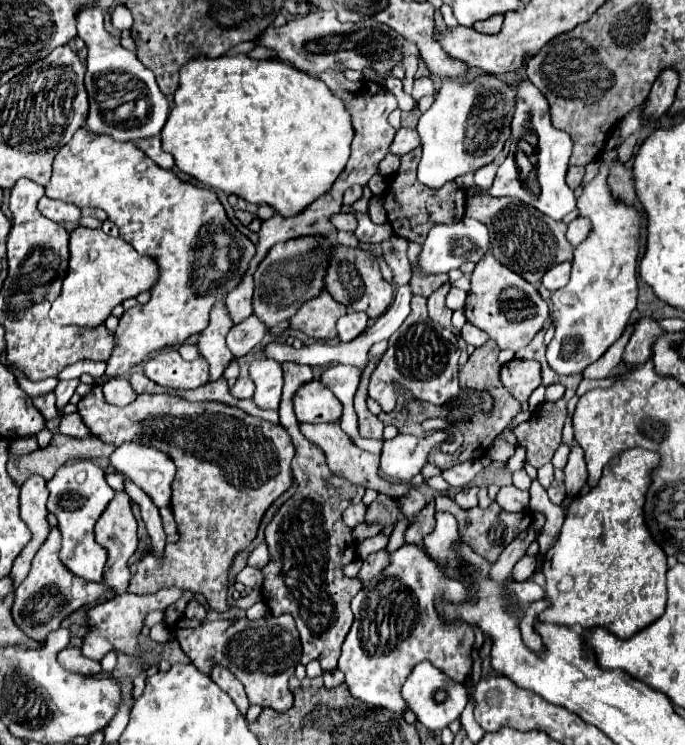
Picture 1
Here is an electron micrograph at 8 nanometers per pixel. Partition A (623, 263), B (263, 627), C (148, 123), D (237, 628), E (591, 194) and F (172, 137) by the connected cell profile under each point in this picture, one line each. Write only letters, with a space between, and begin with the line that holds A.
A E
B D
C
F

